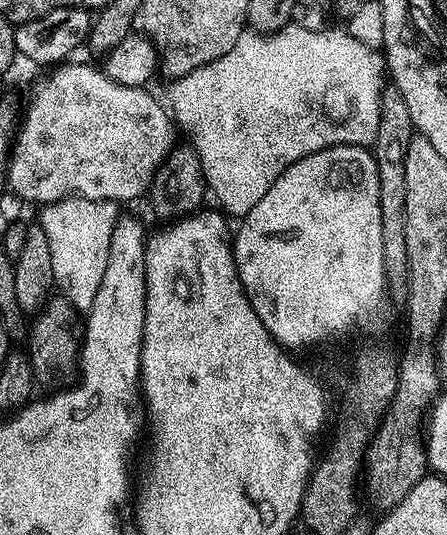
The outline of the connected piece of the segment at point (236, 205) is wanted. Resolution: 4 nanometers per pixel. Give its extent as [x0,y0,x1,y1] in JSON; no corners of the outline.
[170,23,385,219]

